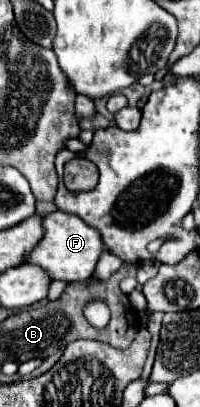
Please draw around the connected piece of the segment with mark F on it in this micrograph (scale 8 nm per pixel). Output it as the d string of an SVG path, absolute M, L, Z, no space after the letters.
M61 211L47 213L41 217L43 225L43 237L27 257L27 263L43 267L47 275L55 281L65 281L65 283L75 283L75 281L85 281L91 277L95 263L99 255L103 253L103 241L97 229L91 229L87 223L83 223L77 215L67 215Z

